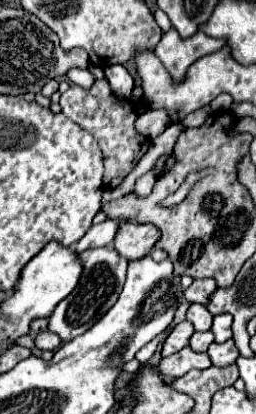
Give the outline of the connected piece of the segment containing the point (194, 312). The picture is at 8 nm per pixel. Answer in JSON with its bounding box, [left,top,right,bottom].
[186,304,214,330]

